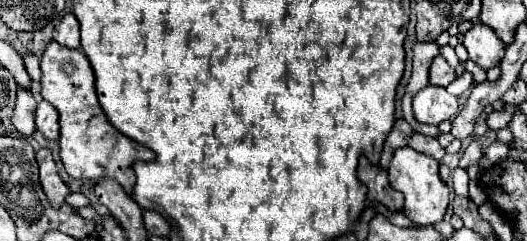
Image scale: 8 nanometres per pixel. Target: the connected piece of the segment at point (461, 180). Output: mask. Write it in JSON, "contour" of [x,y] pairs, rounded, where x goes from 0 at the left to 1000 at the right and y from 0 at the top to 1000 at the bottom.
{"contour":[[[860,701],[860,793],[867,809],[886,809],[886,768],[890,768],[890,726],[882,701]]]}

